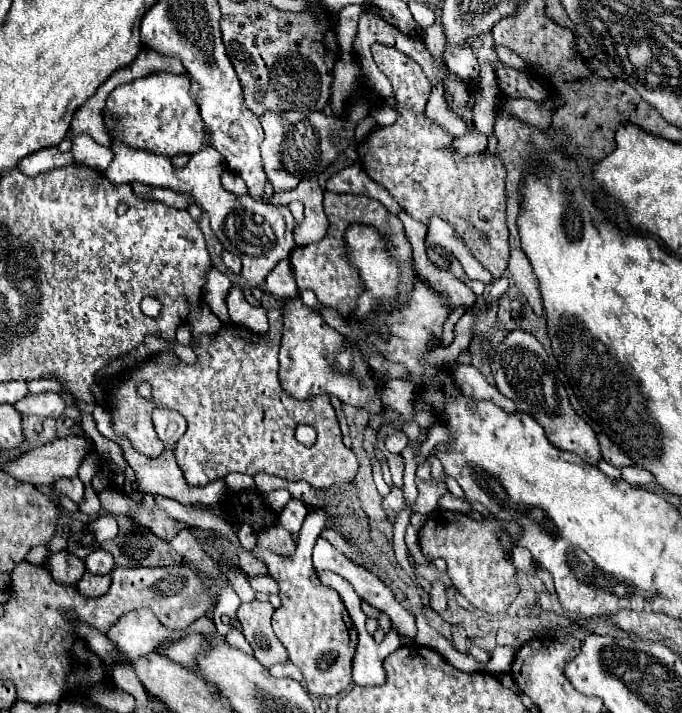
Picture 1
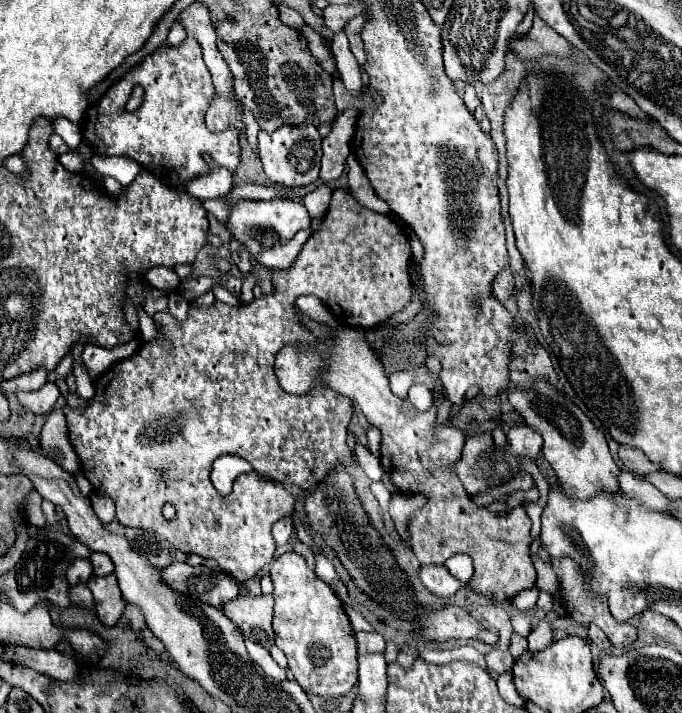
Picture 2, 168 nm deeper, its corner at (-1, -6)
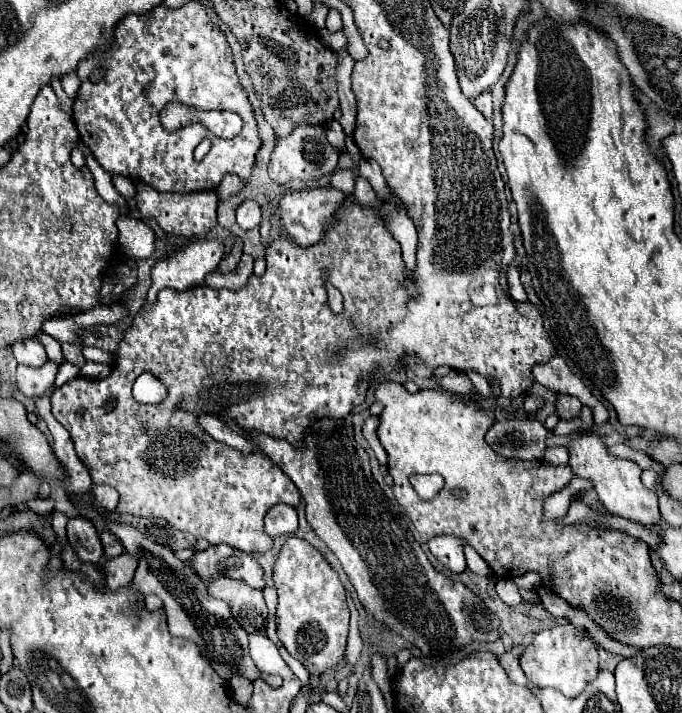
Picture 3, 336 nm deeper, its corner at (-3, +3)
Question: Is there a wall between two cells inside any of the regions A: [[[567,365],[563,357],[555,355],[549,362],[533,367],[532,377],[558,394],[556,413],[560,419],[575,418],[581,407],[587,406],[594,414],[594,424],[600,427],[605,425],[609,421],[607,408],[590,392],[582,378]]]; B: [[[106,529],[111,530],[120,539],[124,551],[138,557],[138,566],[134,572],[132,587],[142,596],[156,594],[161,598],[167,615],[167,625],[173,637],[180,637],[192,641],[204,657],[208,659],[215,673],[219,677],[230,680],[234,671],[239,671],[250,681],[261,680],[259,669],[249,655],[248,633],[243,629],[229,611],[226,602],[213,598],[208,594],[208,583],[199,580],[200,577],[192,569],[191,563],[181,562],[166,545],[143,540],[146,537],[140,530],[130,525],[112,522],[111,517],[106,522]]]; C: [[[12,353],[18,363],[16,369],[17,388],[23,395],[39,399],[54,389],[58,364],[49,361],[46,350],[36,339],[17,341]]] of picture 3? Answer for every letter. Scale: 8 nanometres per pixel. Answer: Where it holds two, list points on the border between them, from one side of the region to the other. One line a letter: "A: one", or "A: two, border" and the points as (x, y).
A: two, border (558, 394), (574, 395), (584, 405)
B: one
C: two, border (47, 361), (35, 367), (23, 364), (18, 365)

